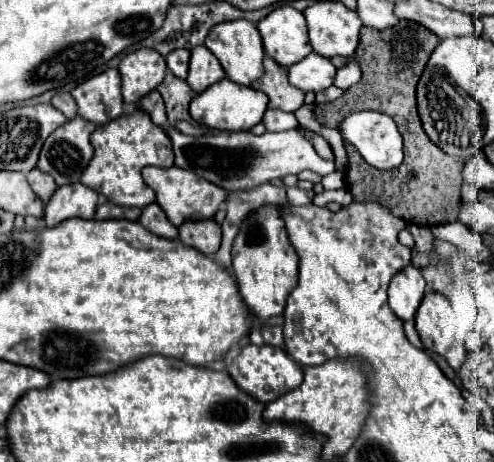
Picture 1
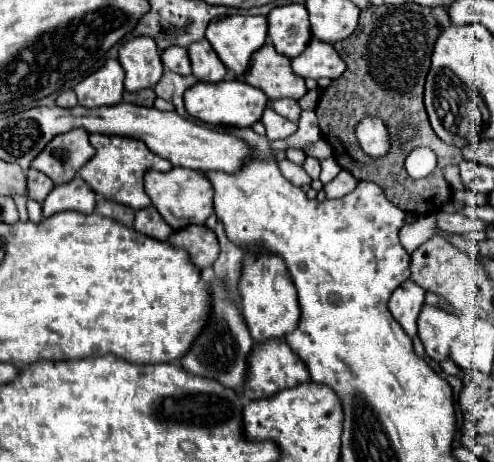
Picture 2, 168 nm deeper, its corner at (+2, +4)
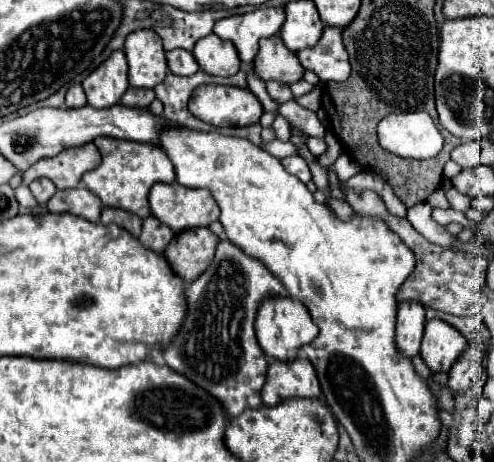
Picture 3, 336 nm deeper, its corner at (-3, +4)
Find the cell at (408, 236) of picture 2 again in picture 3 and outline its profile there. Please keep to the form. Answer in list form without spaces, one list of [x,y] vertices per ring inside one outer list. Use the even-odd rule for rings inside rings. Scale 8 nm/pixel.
[[[433,209],[433,221],[443,225],[443,227],[449,223],[461,223],[463,227],[469,227],[469,229],[477,227],[475,221],[471,221],[465,213],[455,211],[455,209]]]

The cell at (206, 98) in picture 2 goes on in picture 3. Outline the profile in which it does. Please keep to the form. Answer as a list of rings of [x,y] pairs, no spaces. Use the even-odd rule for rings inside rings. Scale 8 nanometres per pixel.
[[[201,85],[189,99],[189,111],[215,127],[245,127],[259,123],[263,115],[261,101],[249,91],[231,85]]]

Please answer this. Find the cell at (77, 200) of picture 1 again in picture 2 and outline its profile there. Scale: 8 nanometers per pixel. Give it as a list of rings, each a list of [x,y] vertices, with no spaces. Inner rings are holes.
[[[74,177],[72,181],[64,185],[56,185],[46,201],[42,203],[42,213],[44,217],[50,217],[60,211],[78,211],[78,213],[94,213],[94,203],[96,195],[94,191],[84,183],[84,179]]]

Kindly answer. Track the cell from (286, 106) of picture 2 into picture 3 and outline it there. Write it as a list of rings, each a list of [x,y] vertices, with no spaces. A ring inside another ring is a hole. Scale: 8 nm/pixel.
[[[267,83],[267,93],[271,95],[273,101],[277,103],[287,103],[287,101],[293,101],[293,93],[289,89],[289,85],[279,85],[279,83]]]

